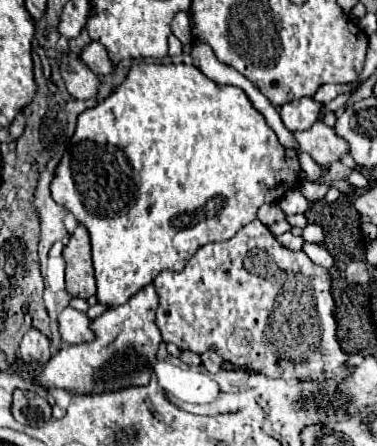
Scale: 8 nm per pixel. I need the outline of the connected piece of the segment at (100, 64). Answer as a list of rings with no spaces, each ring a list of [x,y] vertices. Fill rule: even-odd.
[[[93,41],[91,45],[87,45],[83,51],[81,51],[81,59],[89,65],[89,69],[97,75],[107,75],[107,73],[113,73],[115,71],[115,63],[111,61],[107,49]]]

